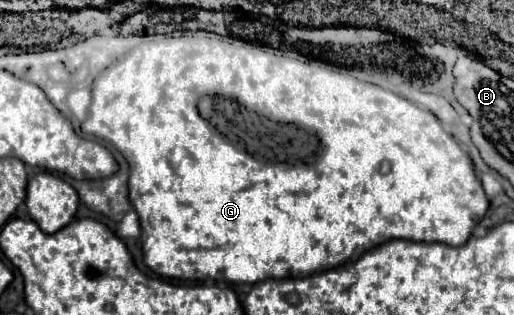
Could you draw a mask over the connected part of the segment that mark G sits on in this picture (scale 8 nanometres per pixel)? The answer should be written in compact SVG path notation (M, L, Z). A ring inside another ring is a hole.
M217 36L161 38L157 42L145 42L133 48L123 60L119 60L117 64L113 64L101 76L95 78L89 116L81 124L81 130L97 138L109 140L127 158L131 166L129 198L141 220L141 244L143 244L145 264L159 276L169 276L179 280L213 278L213 280L255 284L267 278L275 278L275 280L307 278L309 274L331 270L343 266L345 262L357 262L357 258L361 258L365 250L371 250L373 246L381 246L381 242L389 242L393 238L463 246L471 238L479 220L489 210L489 200L479 176L473 170L471 156L459 146L459 142L449 132L443 130L439 118L433 112L409 102L407 98L395 92L389 92L369 82L361 82L353 76L337 74L333 70L321 70L321 66L313 66L309 62L297 62L293 58L261 50L261 46L253 46L245 42L241 46L235 46ZM205 96L213 98L211 102L213 114L207 118L201 114L199 108L199 100ZM291 126L295 128L295 134L283 136L281 130L291 130Z

